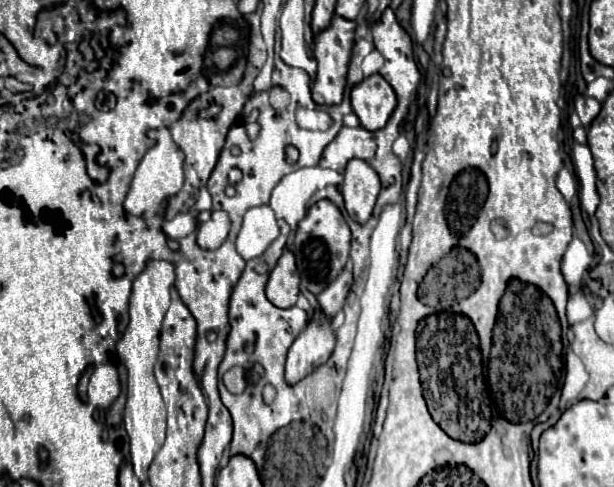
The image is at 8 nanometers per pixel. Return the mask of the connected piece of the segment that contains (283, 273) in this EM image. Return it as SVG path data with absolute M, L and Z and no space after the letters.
M285 249L279 257L275 269L271 271L269 283L267 283L267 299L273 305L279 305L281 309L291 307L297 303L299 295L299 271L295 265L293 251Z

